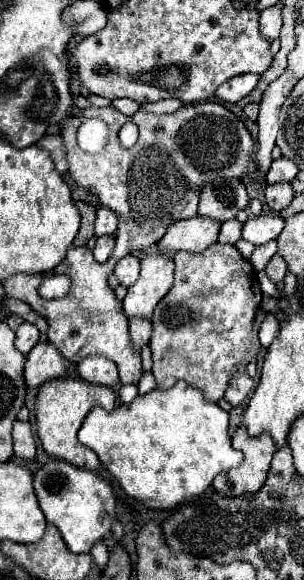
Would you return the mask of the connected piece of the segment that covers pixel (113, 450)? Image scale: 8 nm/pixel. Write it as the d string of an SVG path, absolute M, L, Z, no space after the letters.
M177 382L169 390L155 388L149 394L137 396L129 406L123 404L111 412L95 406L79 430L79 442L99 456L105 470L117 480L125 494L145 502L149 508L171 510L193 496L201 496L211 486L213 478L223 470L241 464L243 454L231 446L227 426L229 416L225 410L221 410L217 404L205 402L197 388L185 382Z

